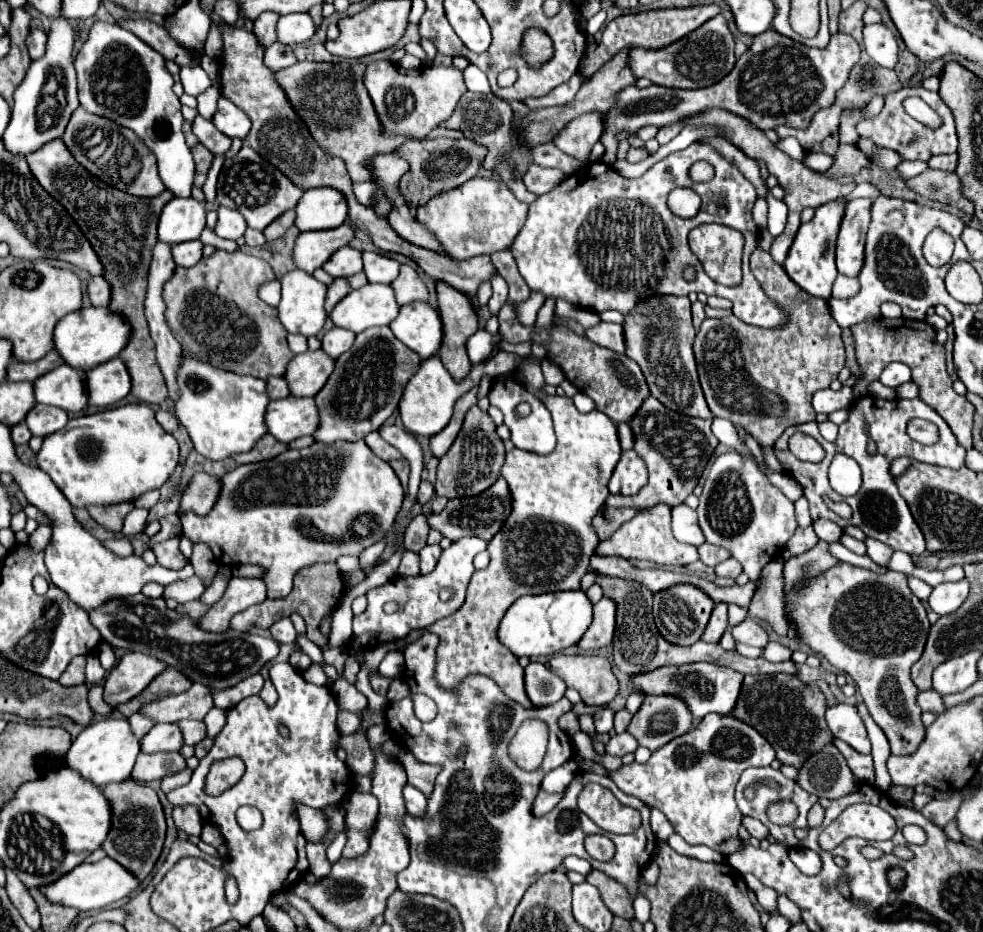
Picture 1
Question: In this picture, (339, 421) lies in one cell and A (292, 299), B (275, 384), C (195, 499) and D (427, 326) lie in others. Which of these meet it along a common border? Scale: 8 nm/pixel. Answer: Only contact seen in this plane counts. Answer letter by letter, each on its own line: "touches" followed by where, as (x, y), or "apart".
A: apart
B: apart
C: apart
D: touches (404, 343)

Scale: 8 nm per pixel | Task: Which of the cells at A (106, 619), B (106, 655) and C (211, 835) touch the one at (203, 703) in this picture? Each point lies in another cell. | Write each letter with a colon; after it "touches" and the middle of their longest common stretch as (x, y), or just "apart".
A: touches (203, 685)
B: apart
C: apart

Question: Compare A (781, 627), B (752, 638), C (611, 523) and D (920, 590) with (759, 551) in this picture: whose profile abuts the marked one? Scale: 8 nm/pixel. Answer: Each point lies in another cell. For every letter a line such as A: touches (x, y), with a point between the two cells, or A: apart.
A: touches (766, 565)
B: apart
C: apart
D: apart

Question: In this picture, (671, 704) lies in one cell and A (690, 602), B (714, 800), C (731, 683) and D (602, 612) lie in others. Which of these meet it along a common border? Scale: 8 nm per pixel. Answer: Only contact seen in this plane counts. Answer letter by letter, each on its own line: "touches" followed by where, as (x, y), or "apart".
A: apart
B: touches (671, 740)
C: touches (674, 696)
D: apart

